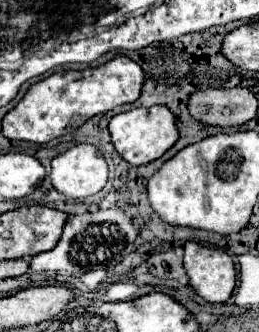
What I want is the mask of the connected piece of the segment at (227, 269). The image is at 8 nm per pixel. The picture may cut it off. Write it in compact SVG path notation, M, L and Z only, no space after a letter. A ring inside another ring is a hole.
M197 242L185 244L183 266L189 276L189 286L207 302L227 302L235 288L233 260L217 248L207 248Z

